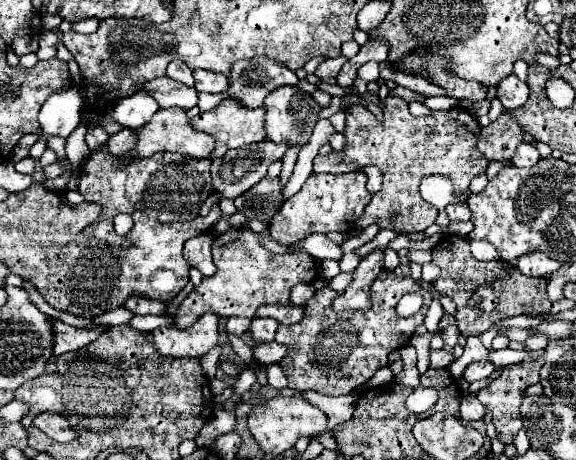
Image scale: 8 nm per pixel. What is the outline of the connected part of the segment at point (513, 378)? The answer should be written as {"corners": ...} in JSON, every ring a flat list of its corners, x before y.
{"corners":[[535,358,535,360,527,360,527,362,521,362,521,364,509,364,503,368,501,376,497,380,493,380,489,386,485,386,477,398,483,402,483,406,487,406,491,412,493,412,493,424,499,432,499,438,501,442,513,442,515,434,523,428,521,424,521,418,519,418,519,404,523,400,523,392,527,386,531,384,537,384,539,382,539,370,541,370,543,362,541,358]]}

